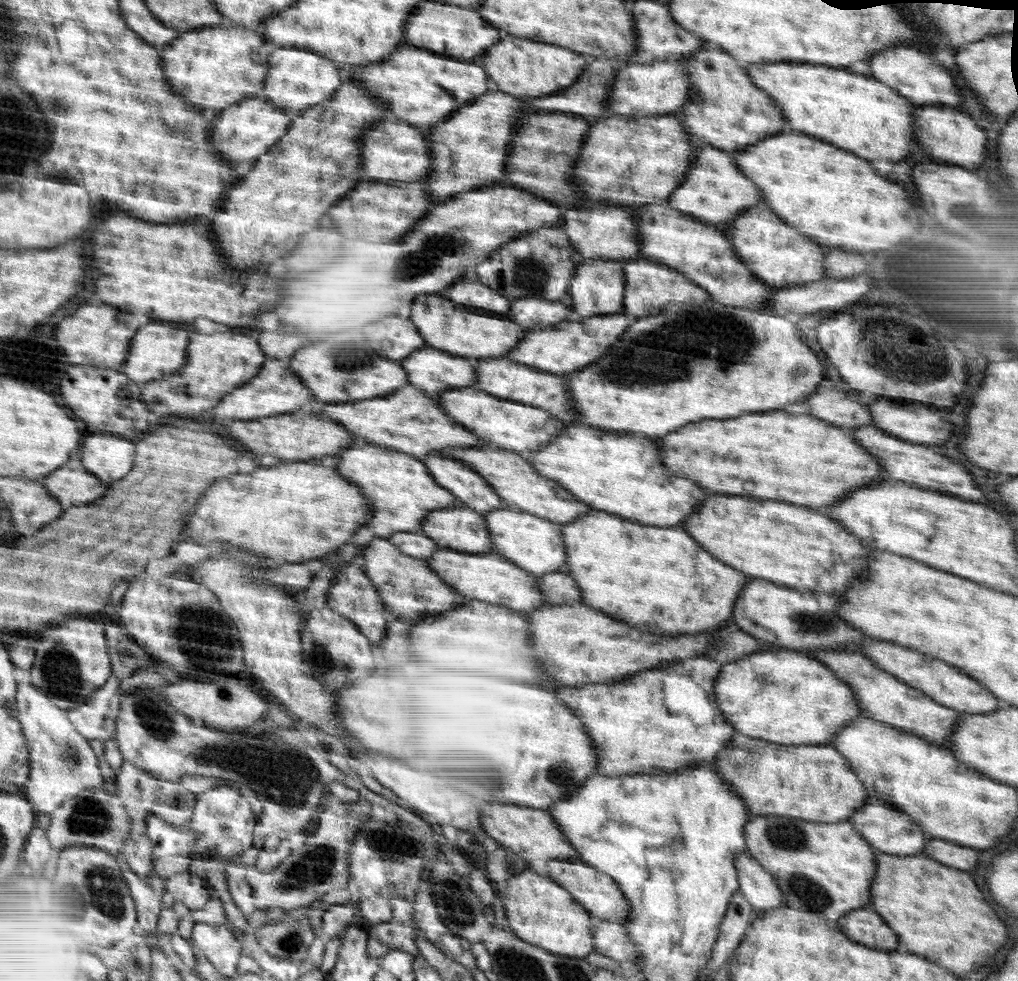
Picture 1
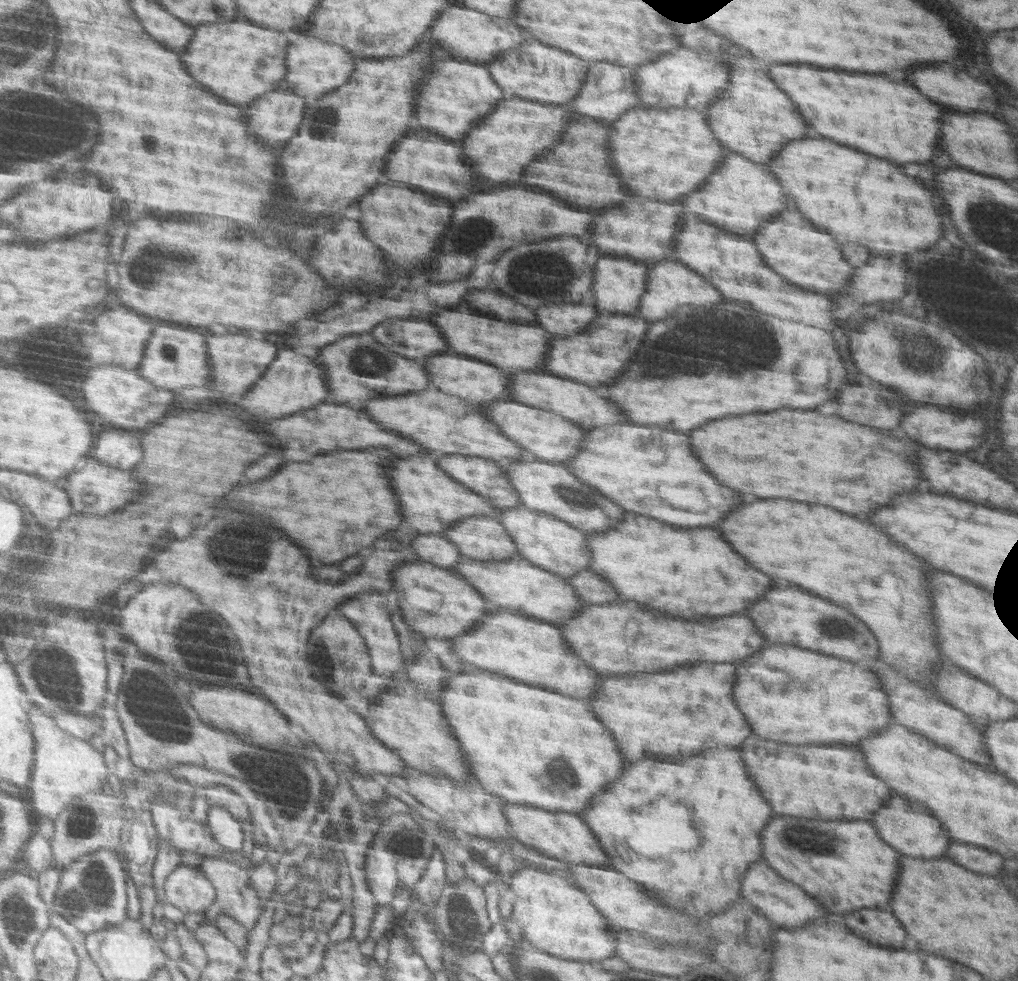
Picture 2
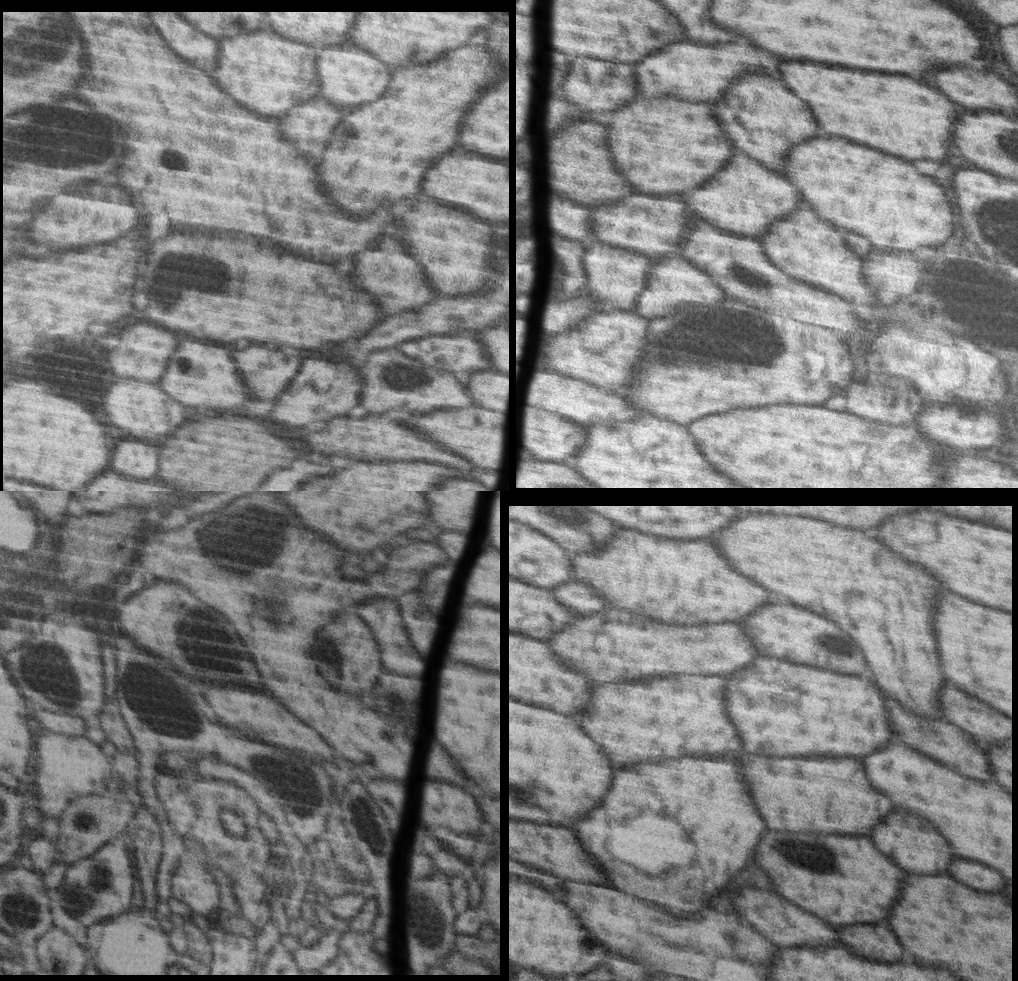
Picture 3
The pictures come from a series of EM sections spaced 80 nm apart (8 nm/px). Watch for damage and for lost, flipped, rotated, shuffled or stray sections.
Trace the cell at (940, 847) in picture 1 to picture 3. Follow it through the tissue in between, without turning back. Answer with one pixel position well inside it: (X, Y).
(983, 877)

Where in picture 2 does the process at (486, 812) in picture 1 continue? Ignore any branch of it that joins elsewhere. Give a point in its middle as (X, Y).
(565, 836)

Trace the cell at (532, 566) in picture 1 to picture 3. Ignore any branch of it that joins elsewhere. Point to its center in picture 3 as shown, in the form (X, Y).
(518, 550)

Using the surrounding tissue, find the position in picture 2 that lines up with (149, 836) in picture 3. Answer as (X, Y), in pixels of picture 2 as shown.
(144, 841)

